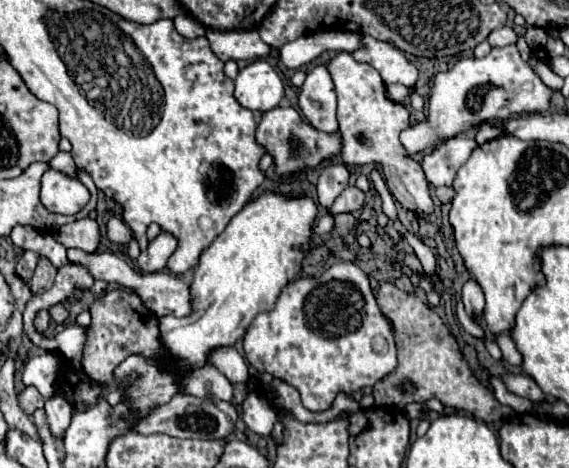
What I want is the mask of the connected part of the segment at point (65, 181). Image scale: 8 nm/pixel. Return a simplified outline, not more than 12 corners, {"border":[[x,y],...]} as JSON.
{"border":[[54,169],[42,175],[50,211],[76,214],[90,199],[79,180]]}

